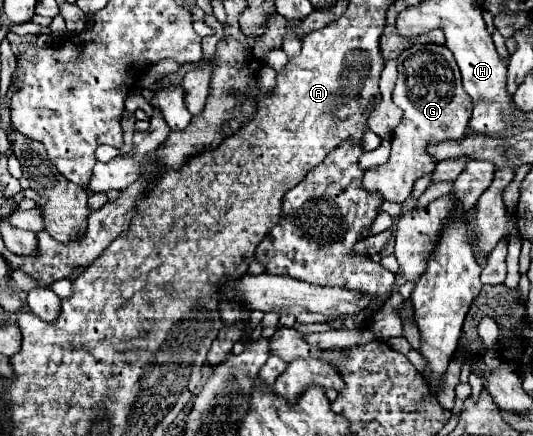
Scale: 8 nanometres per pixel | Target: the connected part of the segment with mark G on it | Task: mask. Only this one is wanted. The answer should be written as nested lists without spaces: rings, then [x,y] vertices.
[[[412,45],[398,59],[394,103],[404,111],[404,119],[392,133],[390,159],[364,173],[364,189],[368,193],[380,193],[384,201],[404,203],[412,193],[414,181],[432,173],[436,167],[426,147],[444,139],[458,141],[466,135],[468,117],[472,117],[472,99],[464,93],[460,69],[448,47]]]

